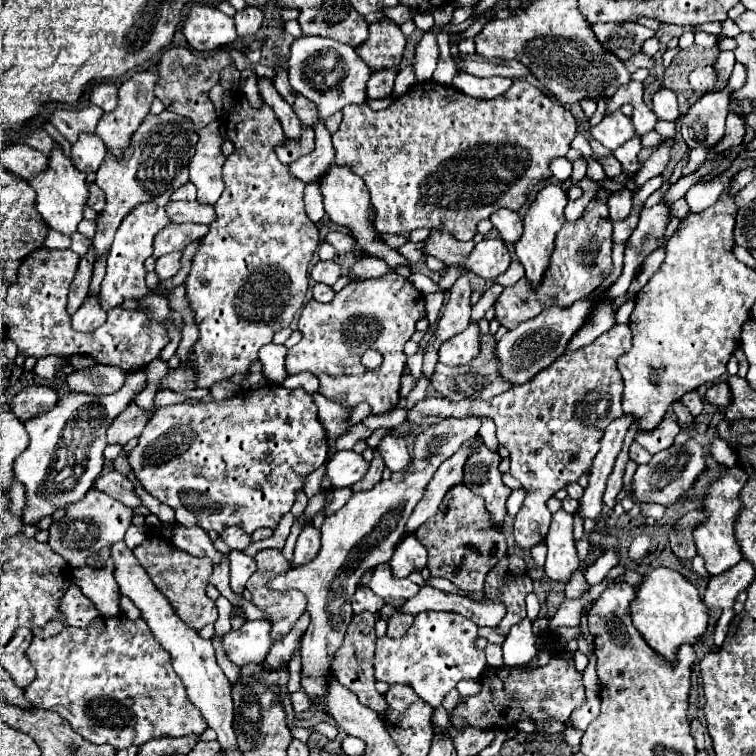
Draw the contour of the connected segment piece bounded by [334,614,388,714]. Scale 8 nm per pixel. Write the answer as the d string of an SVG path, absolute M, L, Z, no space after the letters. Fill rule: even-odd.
M362 614L362 616L354 616L350 622L350 628L346 632L346 640L342 644L342 648L336 652L334 656L334 676L336 680L346 686L350 692L354 692L358 696L358 700L372 708L374 712L386 712L386 700L384 696L374 688L376 678L374 678L374 666L372 666L372 658L374 658L374 644L376 644L376 630L374 630L374 616L370 614Z

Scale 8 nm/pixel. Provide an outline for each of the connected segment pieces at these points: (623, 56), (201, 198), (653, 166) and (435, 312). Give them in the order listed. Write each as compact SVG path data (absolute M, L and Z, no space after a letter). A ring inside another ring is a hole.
M594 24L592 26L598 40L608 52L614 52L620 60L630 60L634 54L642 52L642 44L656 34L642 24Z
M216 120L214 124L200 130L198 136L200 140L190 162L190 182L198 188L198 202L212 206L224 192L222 166L226 158L220 146L226 140L226 132L222 122Z
M662 146L660 150L654 150L654 152L650 154L650 158L642 164L642 168L638 170L638 174L634 176L636 190L640 190L646 180L650 180L650 178L654 178L654 176L660 176L660 174L666 170L668 162L670 162L670 148L668 148L668 146Z
M443 292L431 293L425 297L425 310L426 310L426 318L429 321L429 327L432 327L436 324L435 321L438 320L440 310L442 309L445 297Z

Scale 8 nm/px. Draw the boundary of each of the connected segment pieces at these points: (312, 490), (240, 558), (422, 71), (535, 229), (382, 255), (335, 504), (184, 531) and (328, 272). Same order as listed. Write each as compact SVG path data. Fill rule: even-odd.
M320 466L320 470L312 472L312 474L306 478L306 488L304 488L304 492L306 492L308 498L312 498L314 494L319 494L326 490L326 488L322 488L322 484L320 484L322 478L324 478L324 474L322 474L322 466Z
M232 550L228 560L230 560L230 574L232 574L230 588L232 588L234 594L242 596L244 584L254 574L256 562L254 562L254 558L250 558L250 556L246 556L244 552L238 552L238 550Z
M426 32L422 42L418 44L418 52L416 52L416 58L414 58L416 76L418 76L420 82L432 80L432 72L436 70L436 62L438 62L436 34L434 32Z
M550 184L538 192L536 200L528 208L528 214L524 218L524 234L522 234L522 240L518 240L518 244L516 244L516 254L518 254L520 264L526 270L526 280L530 282L532 288L538 288L538 284L542 284L542 280L544 280L544 272L548 270L550 256L554 250L554 236L564 224L564 206L566 204L568 204L566 192L560 186Z
M334 164L334 168L330 168L330 172L326 174L326 180L322 180L320 192L324 196L324 208L326 208L326 214L330 216L330 220L334 224L344 226L344 228L350 230L350 236L356 240L358 250L364 256L380 258L390 268L398 268L398 266L412 268L412 262L408 262L396 248L390 248L382 240L382 234L374 228L374 222L372 222L372 204L370 204L368 188L366 188L366 184L362 184L360 176L356 176L354 172L350 172L350 168L338 168L338 164Z
M351 487L339 488L336 489L333 496L332 503L326 508L324 512L324 517L334 514L338 508L342 508L346 502L350 499L353 492Z
M180 524L176 528L166 528L172 532L172 544L176 544L176 548L198 558L206 556L212 560L212 564L220 564L224 560L224 556L214 548L210 536L202 528L182 528Z
M334 260L318 262L310 272L314 282L322 282L322 284L328 284L328 286L334 286L334 282L340 278L340 274L342 274L342 270Z

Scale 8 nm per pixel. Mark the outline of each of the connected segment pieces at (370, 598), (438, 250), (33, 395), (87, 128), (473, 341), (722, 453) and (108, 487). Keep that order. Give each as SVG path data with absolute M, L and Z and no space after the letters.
M356 588L354 600L352 600L352 610L354 614L362 614L362 612L372 612L378 618L378 612L382 610L384 600L380 596L376 596L370 588Z
M434 232L430 234L428 240L424 240L424 254L434 256L438 260L442 260L446 266L452 264L460 264L462 260L466 260L468 252L474 248L474 242L458 242L454 240L454 236L446 234L446 232Z
M28 386L12 398L10 408L18 420L28 422L30 418L54 408L56 402L58 402L56 388L52 388L52 386Z
M90 104L86 108L74 108L74 110L56 110L50 118L50 122L60 130L60 134L74 144L80 134L92 134L96 130L96 124L104 112Z
M470 324L466 332L454 336L440 348L440 362L448 366L470 364L480 354L480 330L478 324Z
M716 438L716 440L712 442L712 446L710 446L710 452L712 452L712 456L714 456L718 462L726 464L728 468L732 468L732 466L736 466L736 464L738 464L738 458L736 458L736 454L734 454L734 452L730 452L728 444L726 444L724 440L720 440L720 438Z
M116 470L100 476L94 486L96 486L98 490L106 492L108 496L114 496L116 500L120 500L122 504L126 504L126 506L130 506L130 508L142 506L142 500L138 498L134 484L132 484L124 474L120 474L120 472L116 472Z

